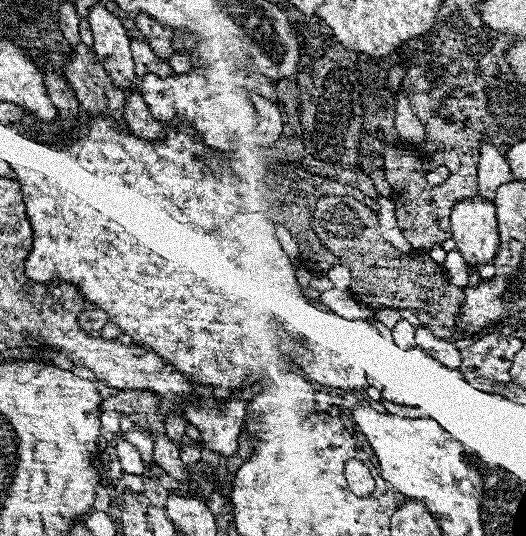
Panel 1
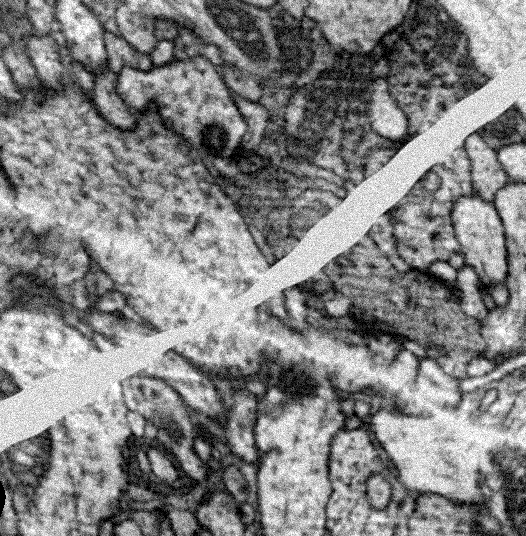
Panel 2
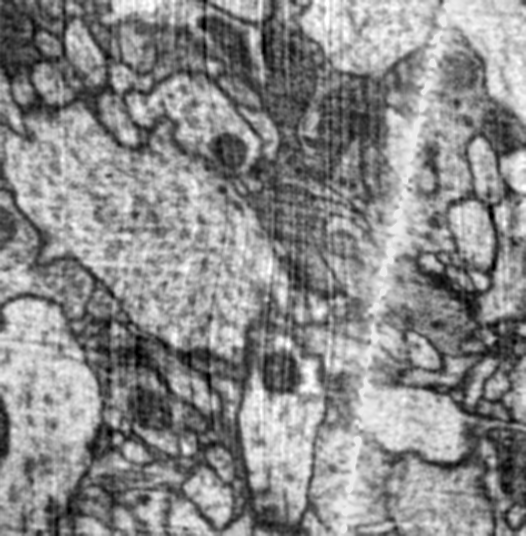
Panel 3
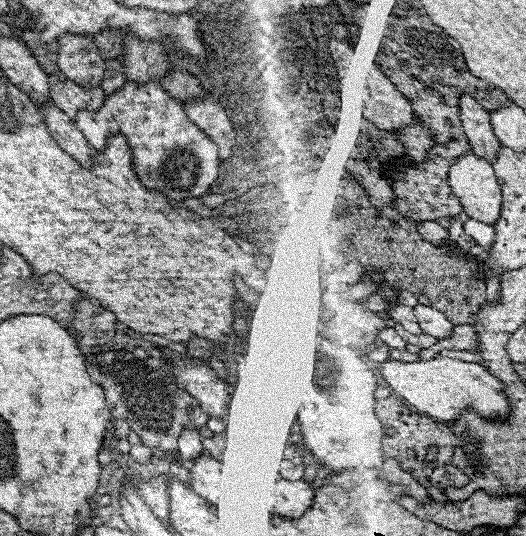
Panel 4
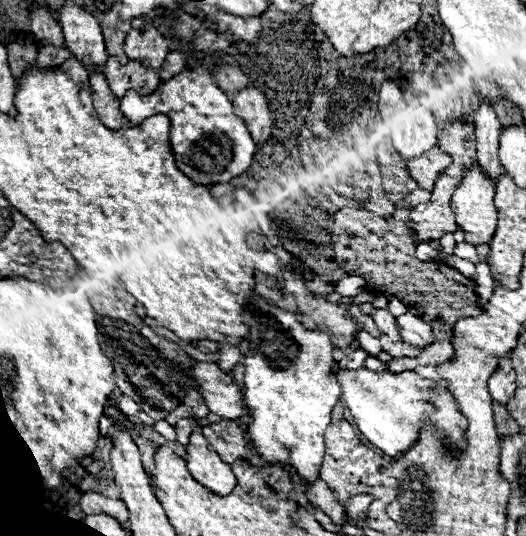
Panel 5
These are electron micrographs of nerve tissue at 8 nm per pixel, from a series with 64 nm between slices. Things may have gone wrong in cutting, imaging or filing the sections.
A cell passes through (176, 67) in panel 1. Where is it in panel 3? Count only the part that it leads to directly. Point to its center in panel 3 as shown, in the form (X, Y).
(164, 68)

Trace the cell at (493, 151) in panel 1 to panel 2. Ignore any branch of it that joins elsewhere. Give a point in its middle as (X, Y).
(489, 175)

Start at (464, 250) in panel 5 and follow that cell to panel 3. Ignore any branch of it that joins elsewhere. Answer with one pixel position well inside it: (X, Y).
(481, 281)

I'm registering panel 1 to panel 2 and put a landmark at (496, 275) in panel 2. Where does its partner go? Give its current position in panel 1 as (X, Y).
(482, 250)

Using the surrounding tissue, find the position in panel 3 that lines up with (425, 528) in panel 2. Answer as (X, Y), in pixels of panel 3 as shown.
(411, 494)

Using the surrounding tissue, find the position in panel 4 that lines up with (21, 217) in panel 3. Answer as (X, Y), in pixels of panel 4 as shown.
(2, 247)

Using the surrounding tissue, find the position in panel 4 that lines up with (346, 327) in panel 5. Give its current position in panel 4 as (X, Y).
(360, 321)

